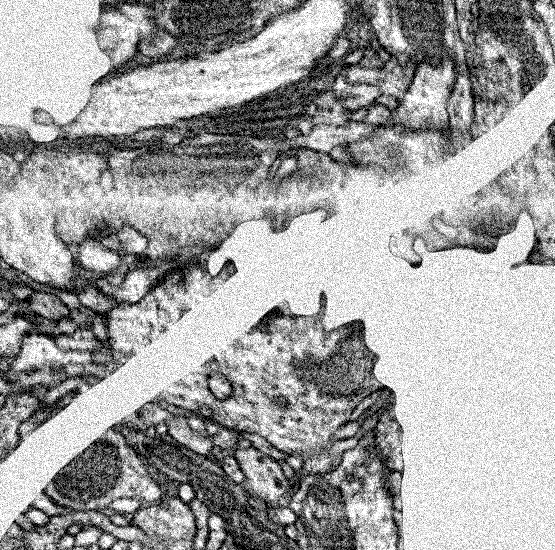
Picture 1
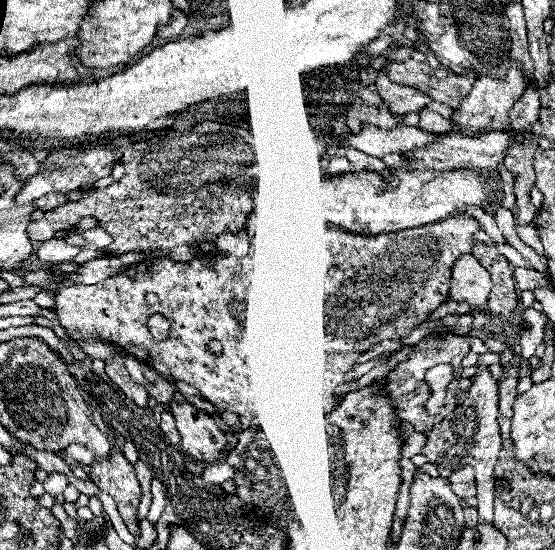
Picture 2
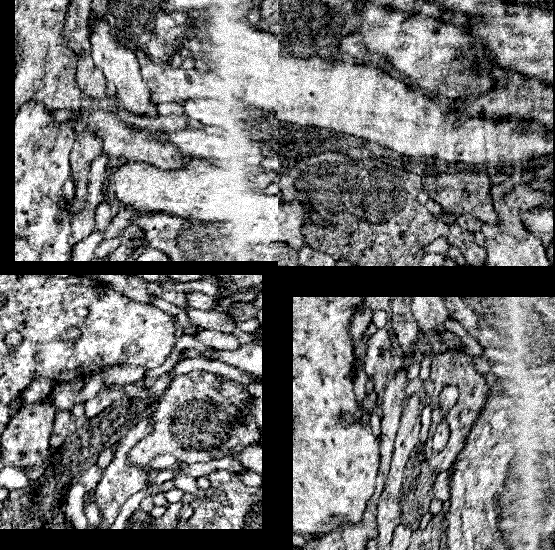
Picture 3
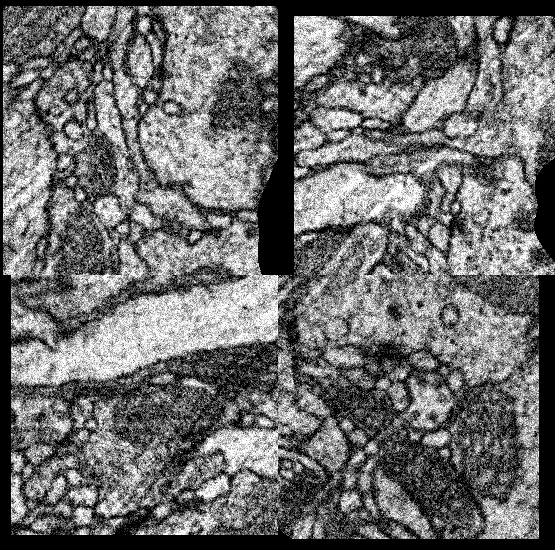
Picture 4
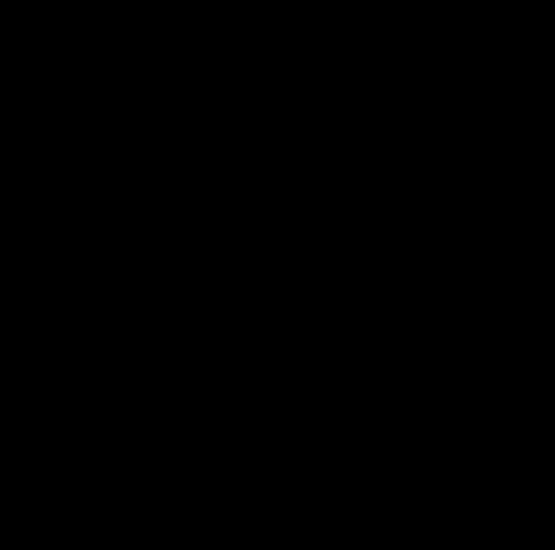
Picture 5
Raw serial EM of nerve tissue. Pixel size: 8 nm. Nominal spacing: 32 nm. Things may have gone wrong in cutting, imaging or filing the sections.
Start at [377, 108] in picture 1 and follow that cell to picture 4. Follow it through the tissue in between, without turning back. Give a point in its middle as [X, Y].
[537, 110]

